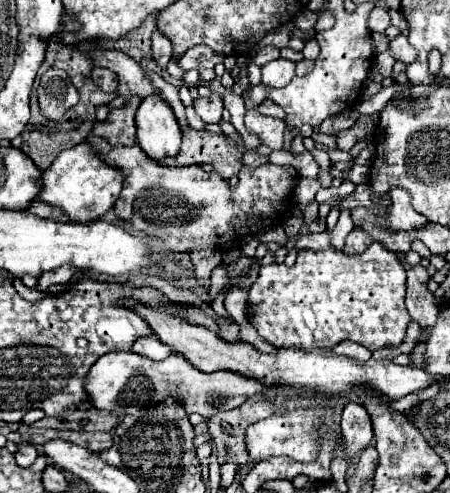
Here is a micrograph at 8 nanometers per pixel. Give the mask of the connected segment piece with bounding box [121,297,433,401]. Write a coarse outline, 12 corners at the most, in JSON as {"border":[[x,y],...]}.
{"border":[[127,299],[173,353],[325,395],[373,387],[393,401],[433,385],[427,371],[333,351],[227,343],[181,313]]}

